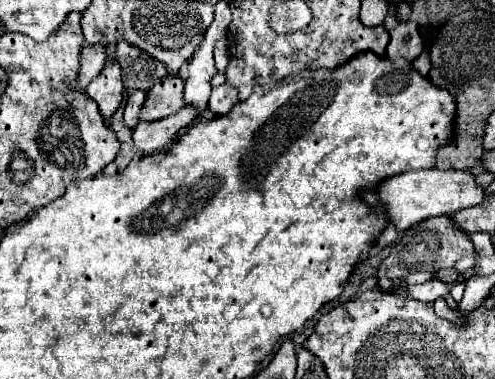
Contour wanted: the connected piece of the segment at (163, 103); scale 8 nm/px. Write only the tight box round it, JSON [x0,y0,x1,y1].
[139,74,185,120]

